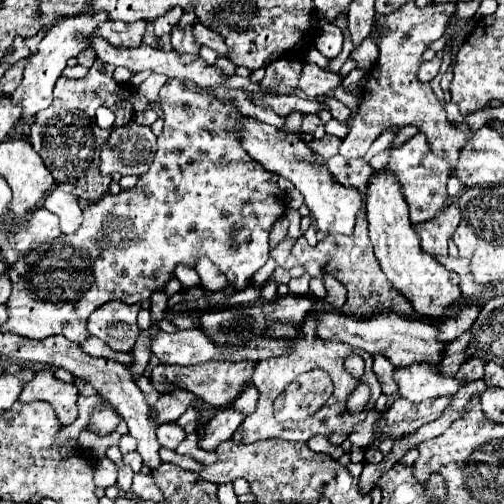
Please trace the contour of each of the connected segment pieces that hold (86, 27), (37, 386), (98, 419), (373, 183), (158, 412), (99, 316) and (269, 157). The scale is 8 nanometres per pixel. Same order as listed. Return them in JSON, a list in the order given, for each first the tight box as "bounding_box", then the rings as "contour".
[{"bounding_box":[11,13,107,121],"contour":[[[97,13],[97,15],[75,15],[75,17],[67,17],[65,21],[57,23],[55,27],[51,27],[47,31],[47,35],[43,37],[43,41],[39,43],[39,49],[37,53],[31,55],[29,63],[27,63],[27,69],[25,69],[25,77],[21,81],[21,85],[11,93],[11,101],[21,105],[21,119],[19,121],[29,121],[33,119],[33,115],[45,107],[51,105],[53,101],[53,85],[55,81],[61,77],[61,71],[67,67],[67,61],[71,57],[77,57],[85,47],[81,41],[75,41],[75,33],[83,33],[83,35],[89,35],[95,33],[97,25],[101,21],[105,21],[107,15],[105,13]]]},{"bounding_box":[21,371,77,425],"contour":[[[39,371],[35,373],[33,381],[29,381],[21,395],[21,403],[31,403],[31,401],[47,401],[55,409],[55,413],[61,417],[63,425],[69,425],[77,419],[77,387],[65,381],[59,381],[53,377],[51,371]]]},{"bounding_box":[89,403,119,435],"contour":[[[105,403],[105,409],[101,411],[95,411],[91,415],[91,421],[89,421],[89,427],[95,427],[101,435],[109,435],[115,425],[119,423],[119,415],[115,413],[115,409],[109,407],[109,403]]]},{"bounding_box":[365,171,461,317],"contour":[[[377,171],[375,177],[371,177],[365,191],[365,211],[375,255],[391,285],[409,299],[415,313],[421,317],[445,317],[453,307],[453,301],[461,299],[459,275],[455,271],[447,271],[435,257],[421,251],[419,237],[413,233],[413,225],[409,221],[409,205],[401,193],[399,181],[389,171]]]},{"bounding_box":[151,389,199,425],"contour":[[[179,389],[179,391],[173,391],[173,393],[161,395],[161,399],[151,409],[151,417],[155,417],[157,425],[171,423],[171,421],[179,419],[195,403],[199,403],[197,395],[193,395],[191,391]]]},{"bounding_box":[87,301,141,353],"contour":[[[109,301],[95,309],[87,321],[87,331],[103,339],[111,349],[129,353],[139,337],[137,313],[141,305],[125,305],[121,301]]]},{"bounding_box":[243,117,363,235],"contour":[[[247,117],[247,121],[243,121],[243,149],[247,149],[247,153],[259,161],[263,167],[267,167],[269,171],[289,179],[305,197],[305,205],[311,209],[311,215],[315,219],[315,225],[319,231],[323,231],[325,235],[351,235],[353,233],[353,225],[355,225],[355,217],[363,205],[361,193],[353,187],[345,187],[341,183],[337,183],[333,179],[333,175],[327,171],[327,167],[319,165],[319,163],[311,163],[311,161],[299,161],[299,157],[311,157],[313,151],[311,147],[297,135],[293,133],[283,133],[281,129],[255,121],[251,117]]]}]

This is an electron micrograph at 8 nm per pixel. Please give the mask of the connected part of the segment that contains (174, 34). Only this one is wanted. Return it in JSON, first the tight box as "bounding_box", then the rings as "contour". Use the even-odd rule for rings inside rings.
{"bounding_box":[171,27,199,55],"contour":[[[191,27],[179,31],[173,29],[171,31],[171,45],[177,53],[189,53],[189,55],[197,55],[199,53],[199,45],[195,45],[193,35],[191,35]]]}

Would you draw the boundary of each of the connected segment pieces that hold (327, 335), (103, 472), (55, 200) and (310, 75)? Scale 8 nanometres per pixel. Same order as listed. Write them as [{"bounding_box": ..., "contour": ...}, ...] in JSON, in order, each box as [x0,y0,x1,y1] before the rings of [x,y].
[{"bounding_box":[317,311,447,367],"contour":[[[325,311],[325,313],[319,313],[317,335],[323,339],[333,339],[333,341],[347,343],[351,347],[359,347],[371,355],[383,353],[395,367],[409,367],[415,363],[439,365],[447,343],[437,339],[437,331],[433,325],[427,325],[423,329],[423,323],[425,321],[409,319],[397,313],[379,313],[377,317],[363,321],[363,319],[353,319],[335,311]]]},{"bounding_box":[95,457,119,489],"contour":[[[103,457],[103,459],[97,463],[95,485],[101,487],[101,489],[107,489],[107,487],[111,487],[111,485],[117,483],[117,475],[119,475],[119,467],[117,467],[117,463],[113,463],[111,459]]]},{"bounding_box":[43,183,83,235],"contour":[[[59,183],[43,203],[51,213],[55,213],[61,219],[63,235],[75,233],[83,221],[83,211],[79,207],[77,197],[73,195],[73,189],[73,183]]]},{"bounding_box":[299,63,343,97],"contour":[[[305,63],[303,75],[299,79],[299,89],[307,93],[309,97],[329,95],[341,85],[341,81],[343,81],[341,73],[331,73],[331,71],[317,67],[315,63]]]}]

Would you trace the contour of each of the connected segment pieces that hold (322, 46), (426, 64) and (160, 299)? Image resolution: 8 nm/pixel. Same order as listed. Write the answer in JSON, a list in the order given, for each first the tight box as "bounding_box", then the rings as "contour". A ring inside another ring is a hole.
[{"bounding_box":[315,23,343,59],"contour":[[[325,23],[315,37],[315,49],[331,59],[331,57],[337,57],[341,53],[341,47],[343,47],[341,29],[335,27],[333,23]]]},{"bounding_box":[417,57,441,83],"contour":[[[437,57],[431,59],[431,61],[423,61],[421,67],[419,67],[419,71],[417,71],[417,79],[421,83],[429,83],[437,75],[439,67],[441,67],[441,59],[437,59]]]},{"bounding_box":[151,289,167,323],"contour":[[[155,289],[151,293],[151,319],[153,319],[153,323],[163,319],[165,309],[167,309],[167,295],[165,295],[165,291]]]}]

